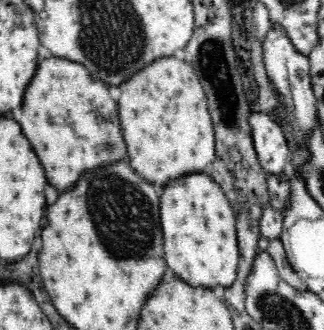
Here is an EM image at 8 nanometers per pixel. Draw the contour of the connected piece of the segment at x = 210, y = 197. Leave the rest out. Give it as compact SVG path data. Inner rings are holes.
M190 174L180 180L174 180L170 188L164 188L164 194L162 194L161 220L166 264L181 282L192 288L232 287L238 274L240 247L236 218L219 184L216 184L213 179L210 180L208 174Z

